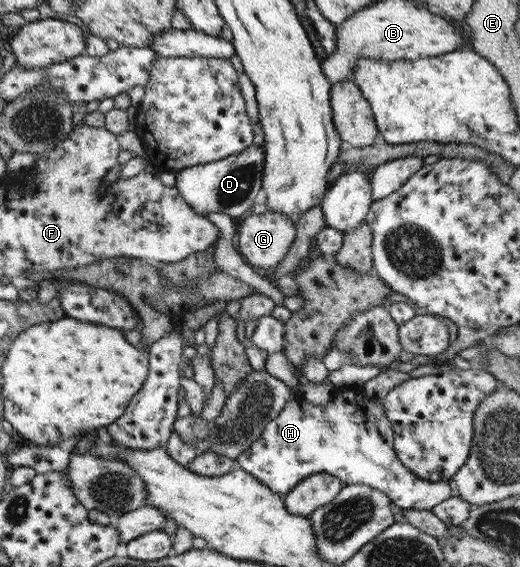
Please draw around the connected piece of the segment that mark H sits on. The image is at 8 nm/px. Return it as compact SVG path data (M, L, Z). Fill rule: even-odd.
M340 386L336 395L328 398L326 405L322 406L310 405L299 394L294 393L278 415L264 425L260 437L256 438L235 460L241 470L280 497L284 497L301 480L316 473L336 477L343 485L364 485L366 488L381 491L391 504L402 509L428 511L434 508L434 505L451 497L448 481L429 483L420 480L401 465L392 449L393 435L392 425L384 417L379 401L365 397L359 387L342 389Z

